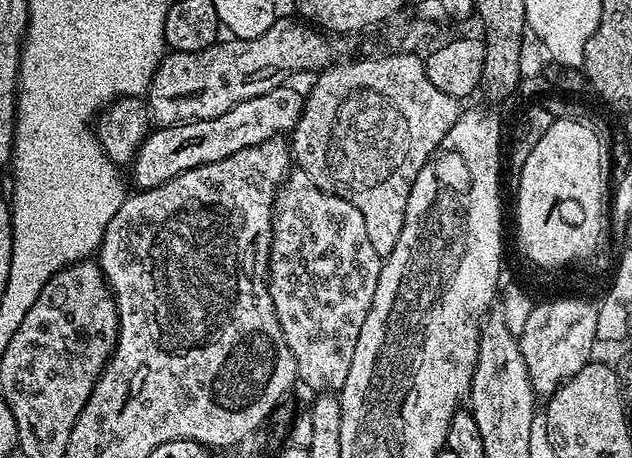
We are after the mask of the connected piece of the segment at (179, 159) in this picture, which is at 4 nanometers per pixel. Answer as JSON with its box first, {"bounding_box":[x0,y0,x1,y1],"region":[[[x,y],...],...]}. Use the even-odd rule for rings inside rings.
{"bounding_box":[132,86,304,188],"region":[[[271,86],[248,101],[240,101],[236,105],[232,105],[232,109],[228,109],[211,119],[191,119],[189,123],[162,125],[151,130],[150,134],[146,136],[146,140],[139,147],[132,164],[135,188],[159,187],[161,183],[166,183],[167,180],[182,171],[190,171],[194,167],[203,167],[209,163],[215,163],[245,147],[255,147],[261,143],[267,143],[270,139],[285,136],[285,131],[286,134],[293,132],[294,126],[298,123],[298,118],[302,115],[304,95],[303,92],[298,92],[294,87],[278,86]]]}

